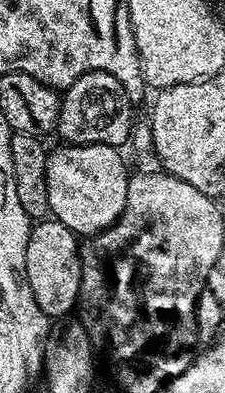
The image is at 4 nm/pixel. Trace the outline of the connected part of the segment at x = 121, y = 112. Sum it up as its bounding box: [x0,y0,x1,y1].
[57,70,133,148]

